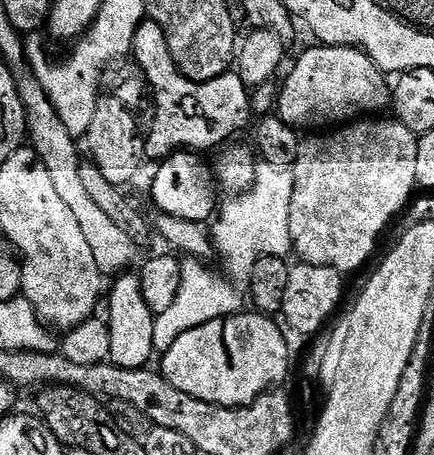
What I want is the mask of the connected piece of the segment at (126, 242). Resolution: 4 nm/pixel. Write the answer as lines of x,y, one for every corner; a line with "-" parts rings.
31,76
17,77
16,87
18,96
22,100
24,109
28,115
27,137
30,139
31,149
36,151
36,155
46,164
46,172
50,172
50,177
54,179
54,188
62,196
70,207
70,212
78,219
78,224
82,227
82,232
86,235
87,242
90,243
90,252
94,255
94,264
98,264
101,275
119,276
129,269
128,266
136,258
138,244
106,216
106,212
100,211
98,203
87,193
82,185
82,176
80,175
80,163
82,155
76,151
78,146
77,139
66,132
66,124
58,120
58,112
54,112
54,106
50,104
50,98
46,96
38,80

